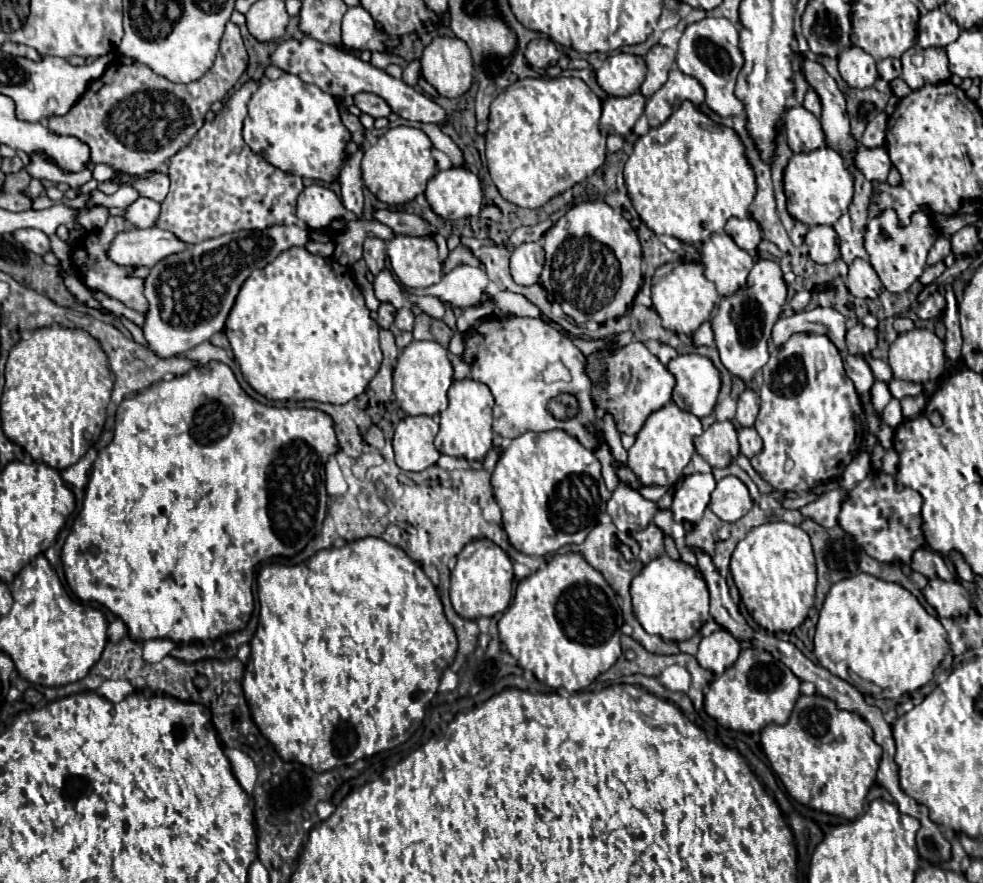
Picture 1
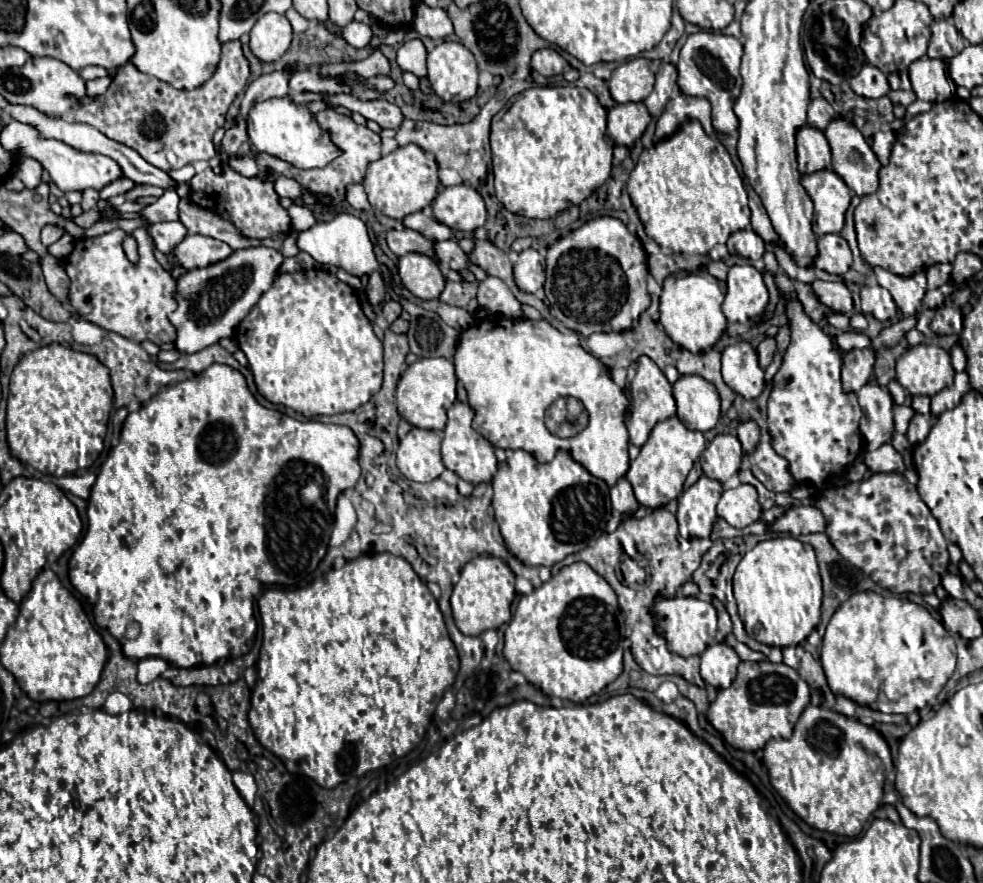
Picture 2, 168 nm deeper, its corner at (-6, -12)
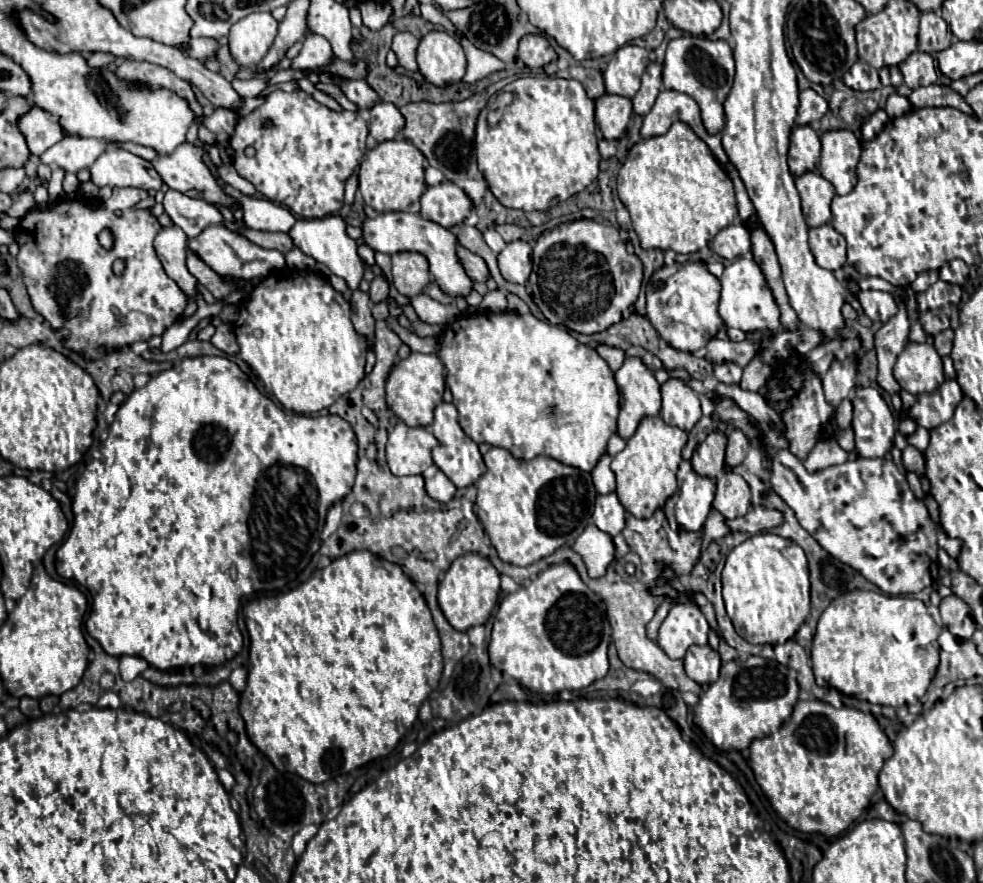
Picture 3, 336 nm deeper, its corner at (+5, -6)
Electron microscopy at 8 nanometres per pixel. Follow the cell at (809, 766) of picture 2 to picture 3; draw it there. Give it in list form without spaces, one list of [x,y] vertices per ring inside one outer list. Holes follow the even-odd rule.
[[[821,700],[797,702],[791,718],[783,726],[765,738],[753,740],[749,764],[763,794],[769,798],[775,812],[801,832],[817,832],[823,836],[837,836],[845,832],[869,806],[873,792],[877,790],[877,776],[883,762],[893,756],[893,746],[885,736],[879,722],[855,708],[833,708]]]

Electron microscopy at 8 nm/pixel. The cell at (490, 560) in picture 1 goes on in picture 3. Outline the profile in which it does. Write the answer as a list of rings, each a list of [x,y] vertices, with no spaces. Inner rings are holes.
[[[475,552],[463,554],[451,562],[449,570],[445,572],[445,578],[439,584],[439,594],[437,594],[439,606],[447,622],[461,632],[469,630],[471,626],[485,624],[491,616],[491,610],[497,604],[497,598],[499,598],[499,572],[489,562],[489,558]]]

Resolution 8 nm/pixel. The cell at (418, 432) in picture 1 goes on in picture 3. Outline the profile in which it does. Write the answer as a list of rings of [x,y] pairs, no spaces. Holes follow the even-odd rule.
[[[397,422],[387,442],[387,464],[395,476],[423,474],[431,464],[431,450],[437,446],[435,436],[423,428],[411,428]]]

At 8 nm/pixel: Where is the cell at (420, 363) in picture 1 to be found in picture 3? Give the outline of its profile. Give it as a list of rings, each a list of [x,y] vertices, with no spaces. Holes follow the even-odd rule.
[[[411,352],[409,358],[397,362],[387,378],[387,406],[407,426],[429,426],[433,422],[433,410],[443,400],[445,390],[445,366],[437,354]]]

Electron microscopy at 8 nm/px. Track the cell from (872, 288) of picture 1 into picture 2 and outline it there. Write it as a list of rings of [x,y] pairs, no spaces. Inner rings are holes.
[[[862,286],[860,288],[862,298],[862,312],[872,314],[876,320],[892,320],[896,316],[896,302],[890,296],[890,292],[882,286]]]

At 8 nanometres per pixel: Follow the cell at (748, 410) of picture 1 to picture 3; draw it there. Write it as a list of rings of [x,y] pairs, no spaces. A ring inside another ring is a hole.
[[[733,428],[729,434],[729,444],[727,444],[727,454],[725,454],[725,464],[727,466],[737,466],[743,462],[747,450],[749,450],[749,438],[745,438],[745,432],[743,430],[737,430]]]

